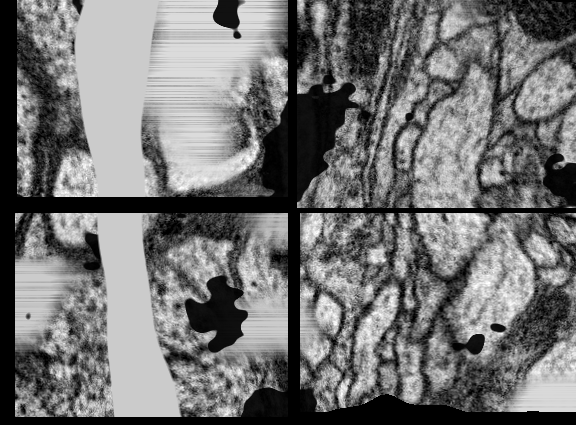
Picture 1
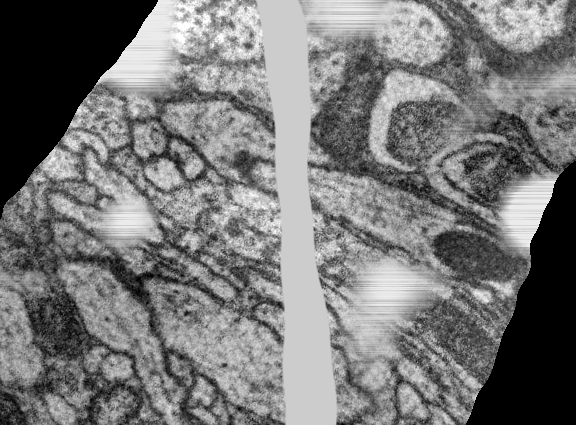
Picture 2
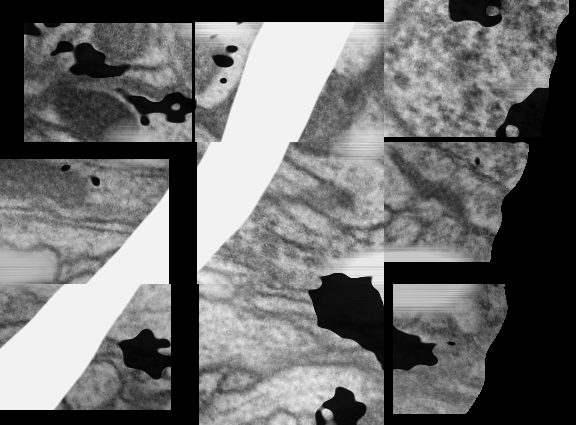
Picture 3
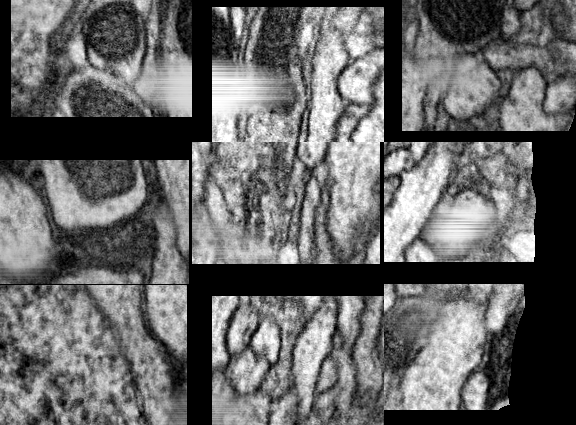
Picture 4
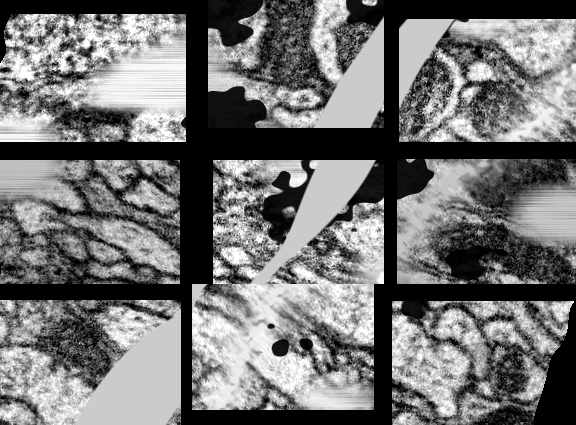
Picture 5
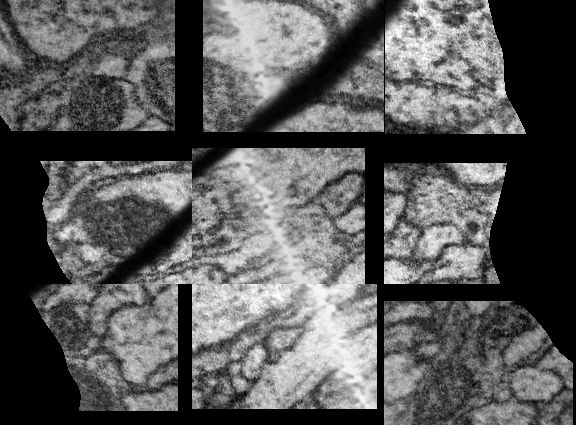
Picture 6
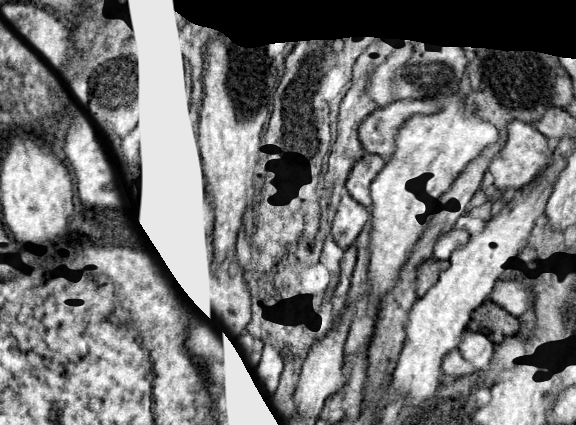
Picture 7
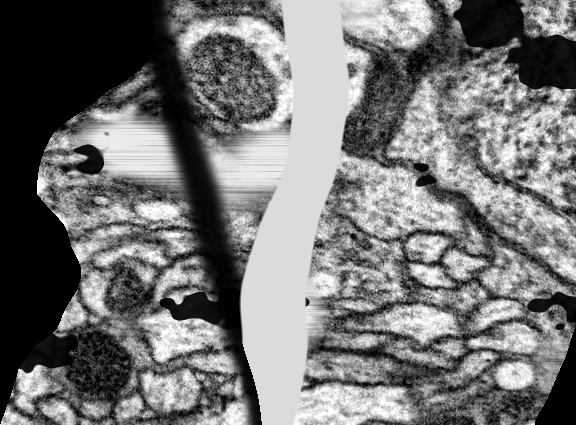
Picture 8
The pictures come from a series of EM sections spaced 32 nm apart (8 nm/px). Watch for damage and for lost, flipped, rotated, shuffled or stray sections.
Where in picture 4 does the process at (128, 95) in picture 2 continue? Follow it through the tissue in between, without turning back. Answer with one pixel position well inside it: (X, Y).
(220, 393)

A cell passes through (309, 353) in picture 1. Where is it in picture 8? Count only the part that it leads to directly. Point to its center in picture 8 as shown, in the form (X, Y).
(459, 266)

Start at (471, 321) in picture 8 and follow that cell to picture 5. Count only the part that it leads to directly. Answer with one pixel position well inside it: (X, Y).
(60, 192)

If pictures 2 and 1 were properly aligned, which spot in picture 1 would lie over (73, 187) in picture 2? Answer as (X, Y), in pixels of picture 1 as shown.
(390, 389)

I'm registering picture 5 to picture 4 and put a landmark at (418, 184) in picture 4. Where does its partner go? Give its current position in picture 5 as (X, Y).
(298, 373)

